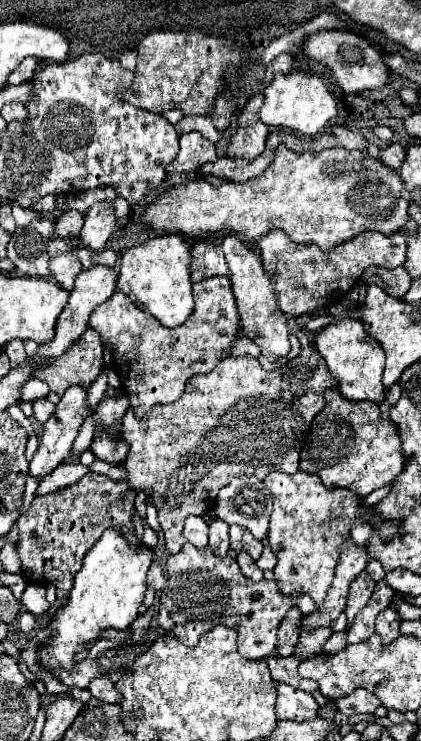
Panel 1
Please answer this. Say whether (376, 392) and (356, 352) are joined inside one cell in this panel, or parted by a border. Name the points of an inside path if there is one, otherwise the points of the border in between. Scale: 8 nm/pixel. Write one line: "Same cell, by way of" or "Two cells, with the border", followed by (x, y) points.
Same cell, by way of (360, 379)

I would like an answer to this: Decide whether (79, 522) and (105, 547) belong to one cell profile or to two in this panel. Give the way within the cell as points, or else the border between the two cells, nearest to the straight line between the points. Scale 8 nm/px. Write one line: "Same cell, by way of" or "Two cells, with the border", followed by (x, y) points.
Two cells, with the border (76, 574), (78, 570), (81, 570), (87, 551), (95, 545), (107, 529), (122, 528), (127, 534)

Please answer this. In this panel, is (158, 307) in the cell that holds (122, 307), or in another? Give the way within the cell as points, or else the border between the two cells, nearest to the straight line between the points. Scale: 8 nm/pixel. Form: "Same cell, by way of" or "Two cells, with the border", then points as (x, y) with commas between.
Two cells, with the border (116, 290), (125, 293), (138, 308), (149, 312), (165, 327), (173, 328), (182, 325), (193, 312), (194, 297), (192, 288), (194, 284)

